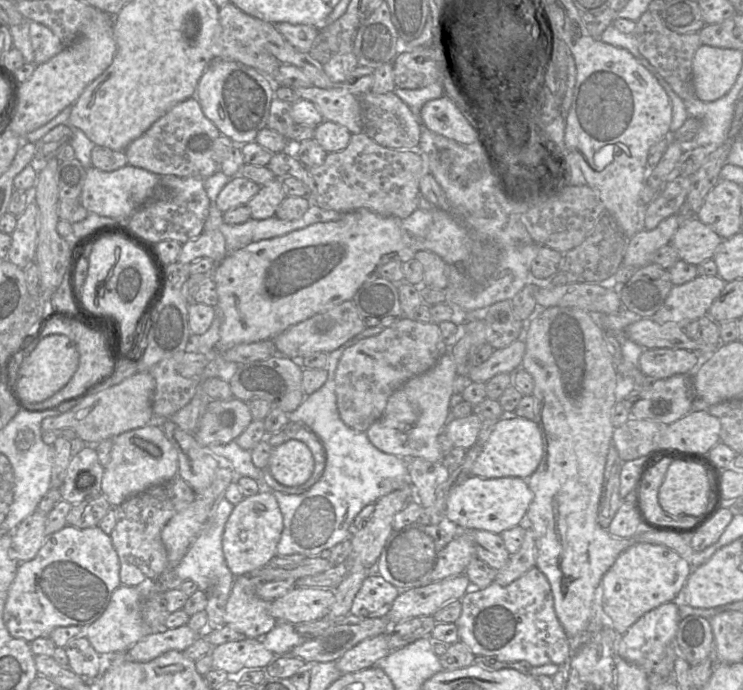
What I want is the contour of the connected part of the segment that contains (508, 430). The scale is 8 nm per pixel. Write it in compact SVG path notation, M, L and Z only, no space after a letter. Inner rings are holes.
M507 414L499 419L489 439L473 463L471 475L482 478L519 477L527 480L543 456L543 437L534 420Z

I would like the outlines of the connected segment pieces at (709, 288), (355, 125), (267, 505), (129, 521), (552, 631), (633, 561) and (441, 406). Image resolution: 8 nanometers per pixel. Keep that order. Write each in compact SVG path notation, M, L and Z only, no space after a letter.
M698 275L693 280L685 284L673 286L669 294L667 295L666 299L664 300L662 306L656 312L654 317L643 317L643 318L653 318L655 321L658 321L658 322L671 322L671 323L679 324L686 320L694 320L702 316L708 315L709 309L713 301L720 295L725 284L726 282L722 278L720 278L718 275L715 275L715 276Z
M314 85L292 89L301 99L314 103L324 120L338 123L352 134L363 131L359 96L352 94L342 85L335 85L328 89Z
M260 491L253 496L244 497L234 506L222 537L224 557L231 573L238 577L268 565L276 555L282 530L282 513L271 492Z
M179 476L168 482L152 486L126 499L115 509L116 525L110 534L120 562L120 582L126 586L138 586L154 582L169 570L167 551L161 532L167 522L185 509L195 498L194 490Z
M536 566L508 586L493 582L484 589L472 588L461 598L461 603L461 615L455 622L459 641L475 656L494 657L501 662L526 661L533 667L546 664L561 666L569 656L569 638L556 616L550 584Z
M641 542L630 546L602 577L602 609L611 626L623 635L648 611L667 602L679 601L692 570L686 556L666 546Z
M448 352L438 360L431 370L406 381L390 395L382 416L365 431L369 441L380 451L404 459L424 458L430 462L441 462L444 454L437 438L444 432L444 427L451 418L450 399L457 375L455 362Z

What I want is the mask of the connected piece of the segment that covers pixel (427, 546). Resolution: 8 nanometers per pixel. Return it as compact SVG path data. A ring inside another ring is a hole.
M446 519L438 525L425 525L419 521L401 529L393 529L381 551L375 572L397 588L418 588L431 582L439 553L454 539L446 531Z

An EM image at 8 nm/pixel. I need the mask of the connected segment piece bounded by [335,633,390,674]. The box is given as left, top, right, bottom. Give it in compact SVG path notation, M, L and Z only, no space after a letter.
M388 633L366 638L347 650L338 660L336 667L342 674L357 672L371 666L390 653Z

